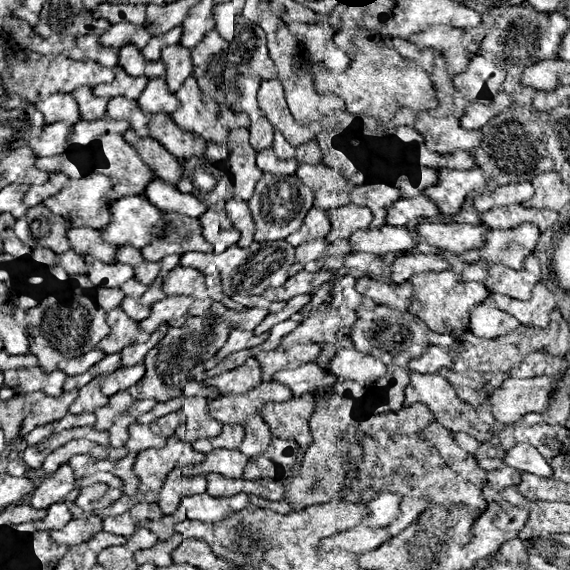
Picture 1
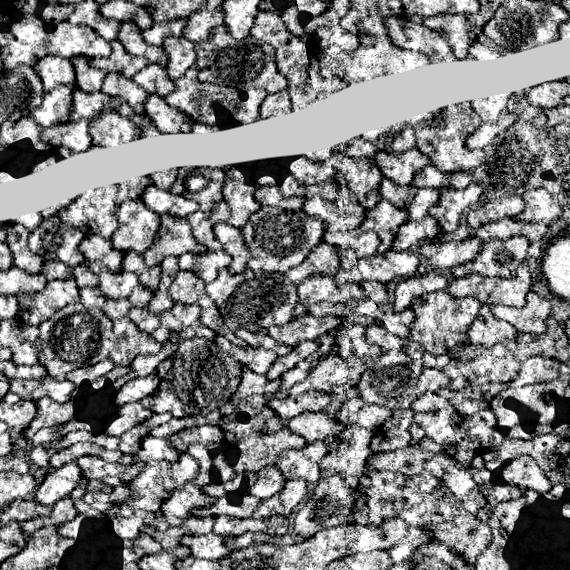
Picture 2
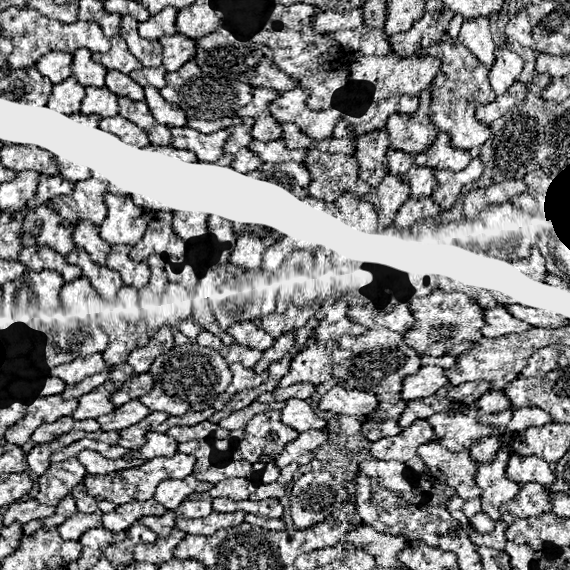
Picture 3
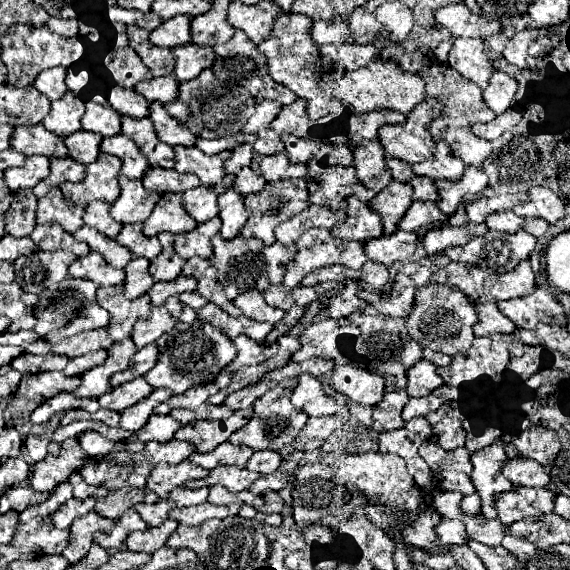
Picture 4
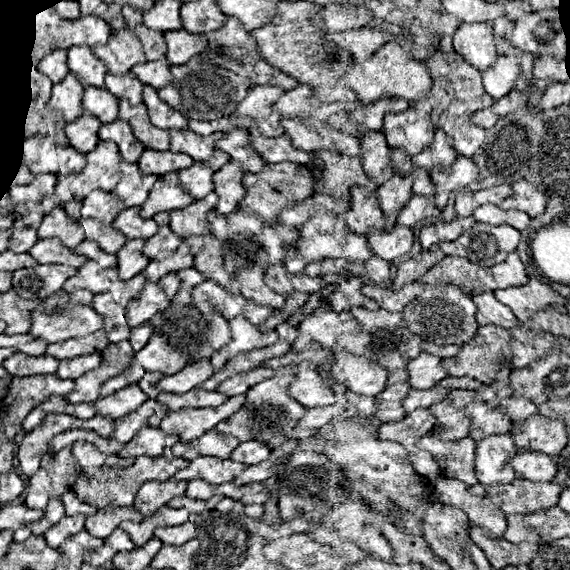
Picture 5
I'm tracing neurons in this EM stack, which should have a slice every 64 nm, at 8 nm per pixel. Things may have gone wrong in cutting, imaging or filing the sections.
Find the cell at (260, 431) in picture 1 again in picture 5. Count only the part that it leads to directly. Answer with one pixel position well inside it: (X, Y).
(253, 454)

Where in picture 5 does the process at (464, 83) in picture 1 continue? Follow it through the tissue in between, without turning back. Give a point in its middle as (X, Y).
(501, 80)

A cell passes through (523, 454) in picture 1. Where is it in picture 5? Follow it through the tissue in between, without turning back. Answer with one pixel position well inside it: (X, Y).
(535, 468)

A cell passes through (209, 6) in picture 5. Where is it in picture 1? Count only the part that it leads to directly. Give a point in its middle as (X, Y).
(200, 20)

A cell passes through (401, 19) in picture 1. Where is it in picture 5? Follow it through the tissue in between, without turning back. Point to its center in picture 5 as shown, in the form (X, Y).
(465, 2)

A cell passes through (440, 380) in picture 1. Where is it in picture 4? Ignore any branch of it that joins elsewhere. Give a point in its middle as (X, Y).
(417, 408)

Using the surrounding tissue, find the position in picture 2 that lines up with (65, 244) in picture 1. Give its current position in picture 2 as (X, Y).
(75, 256)

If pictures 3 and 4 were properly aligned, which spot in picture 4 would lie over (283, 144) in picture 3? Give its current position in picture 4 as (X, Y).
(280, 160)

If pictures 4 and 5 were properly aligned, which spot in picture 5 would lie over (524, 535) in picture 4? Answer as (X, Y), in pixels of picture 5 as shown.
(528, 529)

